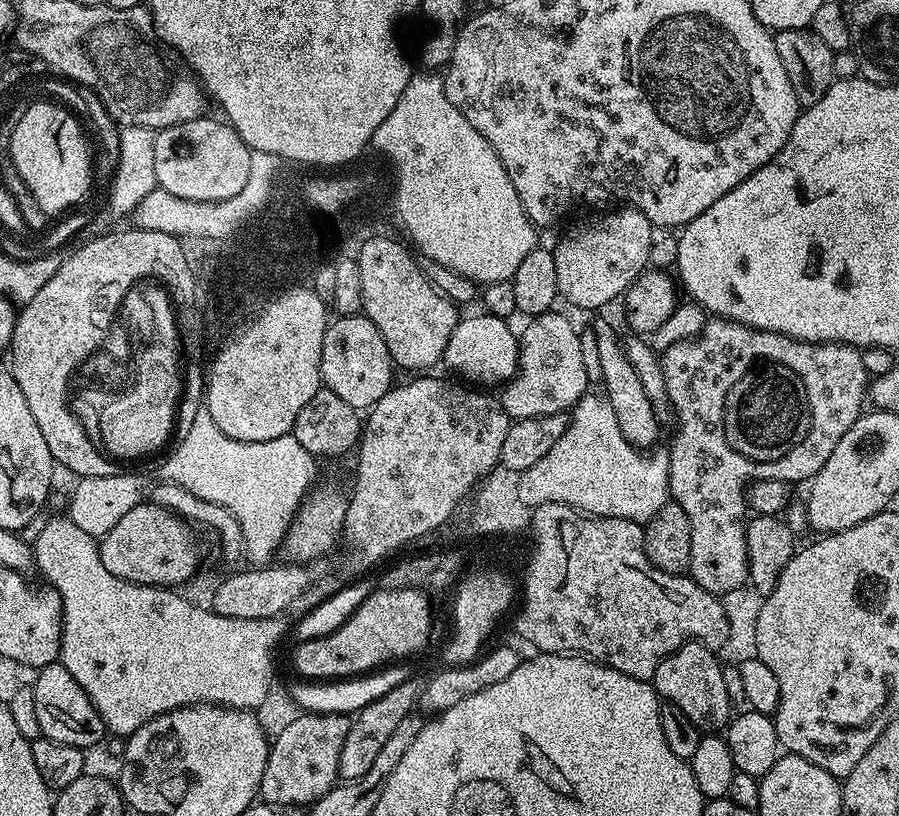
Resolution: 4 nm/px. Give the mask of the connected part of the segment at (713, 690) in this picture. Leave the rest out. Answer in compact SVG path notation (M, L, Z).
M687 640L682 647L674 650L666 658L662 658L662 662L658 662L650 681L661 701L678 706L678 710L684 711L686 718L690 718L690 722L694 722L694 726L698 726L704 734L716 734L727 729L734 716L733 702L726 694L723 677L725 665L716 656L719 655L705 644L700 644L697 640Z

